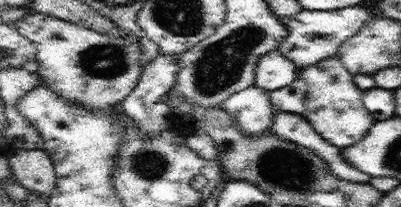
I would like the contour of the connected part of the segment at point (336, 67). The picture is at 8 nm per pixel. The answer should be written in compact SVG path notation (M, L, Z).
M335 56L304 67L300 77L291 86L271 92L271 100L277 112L290 112L308 118L320 135L338 147L347 148L367 138L371 127L375 125L376 119L366 107L365 94L355 75L339 56Z

